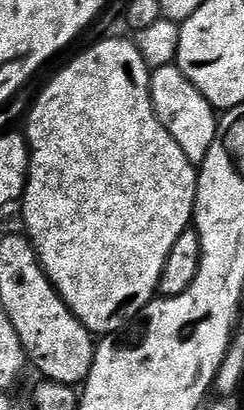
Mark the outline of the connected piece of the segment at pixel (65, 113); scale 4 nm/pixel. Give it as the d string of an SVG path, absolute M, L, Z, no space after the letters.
M113 37L110 41L101 41L81 53L66 69L61 69L49 81L49 86L37 97L33 110L29 113L29 122L23 126L29 151L29 164L25 179L25 196L20 198L19 210L25 216L25 229L33 250L41 261L41 268L49 276L49 282L57 288L57 293L67 303L67 307L83 323L83 327L94 335L121 333L136 318L137 314L149 306L149 302L158 296L157 284L163 275L167 255L175 247L175 239L190 228L197 194L198 166L192 165L183 155L183 147L171 139L167 127L159 123L153 110L149 94L149 74L151 68L145 62L136 44L132 40L124 41Z

